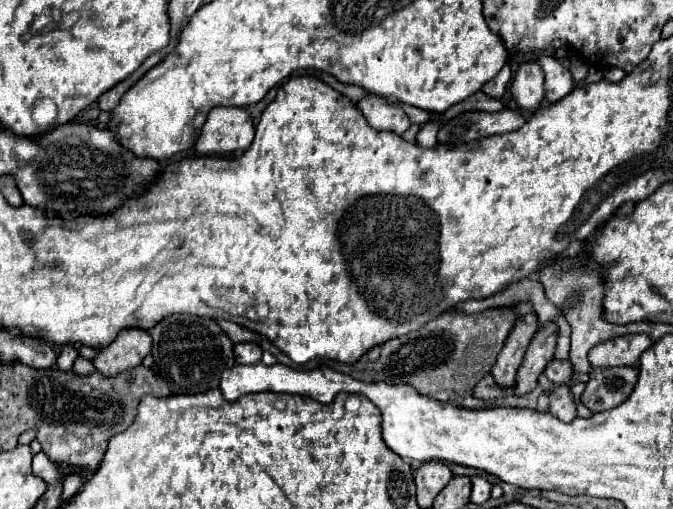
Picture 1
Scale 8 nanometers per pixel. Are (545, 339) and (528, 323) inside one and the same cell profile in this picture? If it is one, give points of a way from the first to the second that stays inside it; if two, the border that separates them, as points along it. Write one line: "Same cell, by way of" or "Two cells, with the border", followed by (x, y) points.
Two cells, with the border (511, 392), (516, 385), (517, 371), (523, 362), (533, 337), (540, 329), (541, 323)

